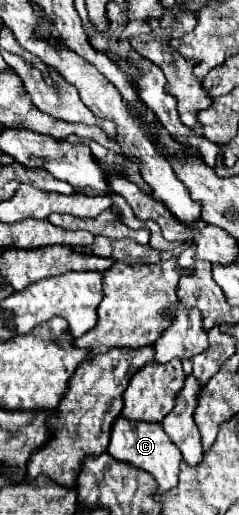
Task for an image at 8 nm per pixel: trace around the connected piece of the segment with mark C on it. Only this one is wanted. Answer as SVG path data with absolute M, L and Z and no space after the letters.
M119 417L111 431L111 443L107 453L123 463L129 463L141 471L147 471L157 481L157 493L171 491L177 485L179 465L181 465L181 451L169 441L167 433L161 429L161 425L145 425L141 421L125 421Z

